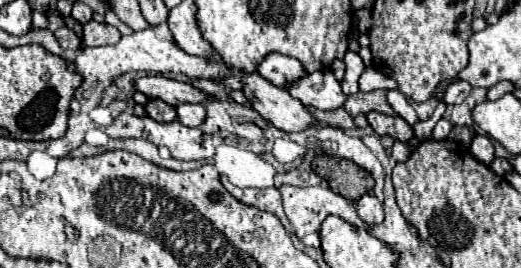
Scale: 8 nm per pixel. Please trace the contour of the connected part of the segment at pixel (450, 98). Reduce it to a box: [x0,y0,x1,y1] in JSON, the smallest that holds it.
[441,80,471,104]

